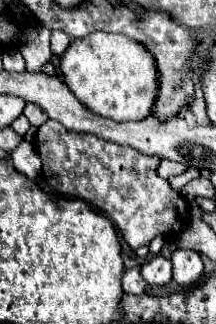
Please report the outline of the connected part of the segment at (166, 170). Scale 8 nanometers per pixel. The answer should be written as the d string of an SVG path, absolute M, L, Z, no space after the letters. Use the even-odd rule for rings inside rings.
M163 160L159 164L159 168L157 168L157 174L161 178L169 178L169 176L175 176L175 174L183 174L185 170L187 170L187 166L183 166L181 162L167 162L167 160Z

